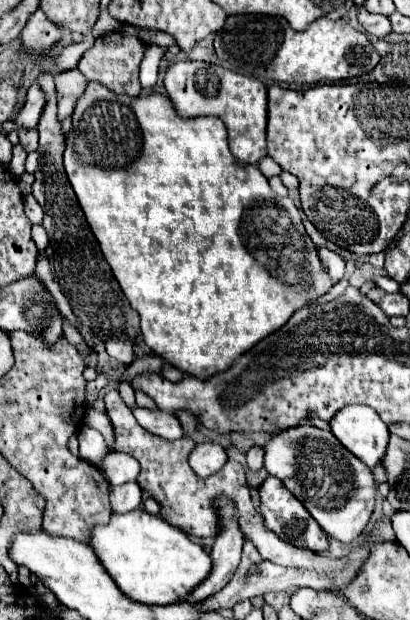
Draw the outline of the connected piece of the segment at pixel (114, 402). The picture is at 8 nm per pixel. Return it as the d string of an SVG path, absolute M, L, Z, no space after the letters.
M110 389L104 395L104 403L106 403L108 417L114 425L114 435L116 435L114 451L128 453L140 463L138 485L142 487L142 491L146 491L152 499L158 501L160 517L164 521L168 521L170 525L178 527L180 531L184 531L186 535L192 535L192 537L214 537L218 533L218 511L214 507L214 499L218 495L228 495L240 511L240 527L242 527L244 537L252 539L252 543L260 551L262 559L268 559L282 567L298 567L298 569L310 569L310 571L320 571L320 573L342 571L348 565L346 557L332 559L322 553L312 553L310 549L298 549L298 547L278 539L270 529L266 529L260 511L250 497L244 469L238 461L228 461L224 465L224 469L210 475L208 479L198 479L188 465L188 455L194 449L194 441L188 435L184 435L182 439L176 439L176 441L166 441L166 439L158 439L158 435L148 433L146 429L142 429L138 425L132 411L120 399L116 389Z

